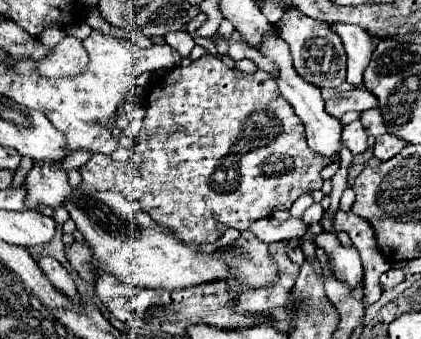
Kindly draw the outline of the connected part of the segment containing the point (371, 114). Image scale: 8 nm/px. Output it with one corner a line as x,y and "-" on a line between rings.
367,110
367,112
363,112
361,114
361,124
365,126
367,134
373,136
373,138
377,138
377,136
381,136
381,134
387,132
387,126
385,126
383,116
381,116
379,110

